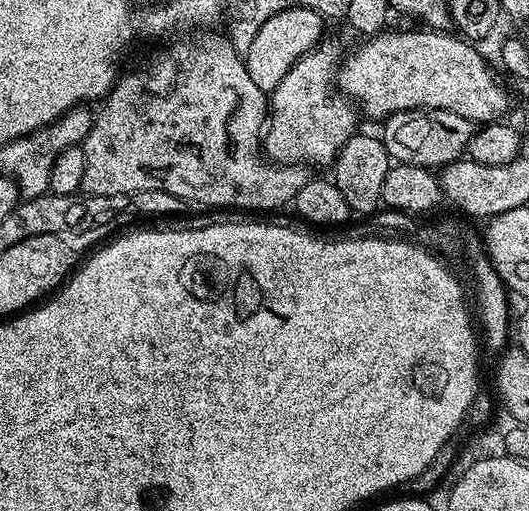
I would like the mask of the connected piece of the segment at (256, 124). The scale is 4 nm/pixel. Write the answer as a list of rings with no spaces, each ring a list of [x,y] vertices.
[[[193,31],[188,35],[174,36],[170,41],[173,41],[170,45],[165,45],[158,53],[151,54],[146,65],[141,65],[130,73],[122,72],[113,82],[109,94],[103,98],[103,104],[100,106],[102,109],[96,110],[91,131],[83,142],[87,159],[83,166],[81,189],[91,197],[114,197],[139,191],[167,191],[183,203],[194,201],[197,205],[234,205],[237,209],[281,209],[284,205],[286,208],[295,199],[295,195],[299,195],[299,191],[307,187],[311,173],[306,166],[270,163],[263,156],[263,130],[267,124],[269,102],[267,93],[255,87],[254,80],[248,75],[244,56],[235,51],[228,36],[216,37],[213,31]]]

